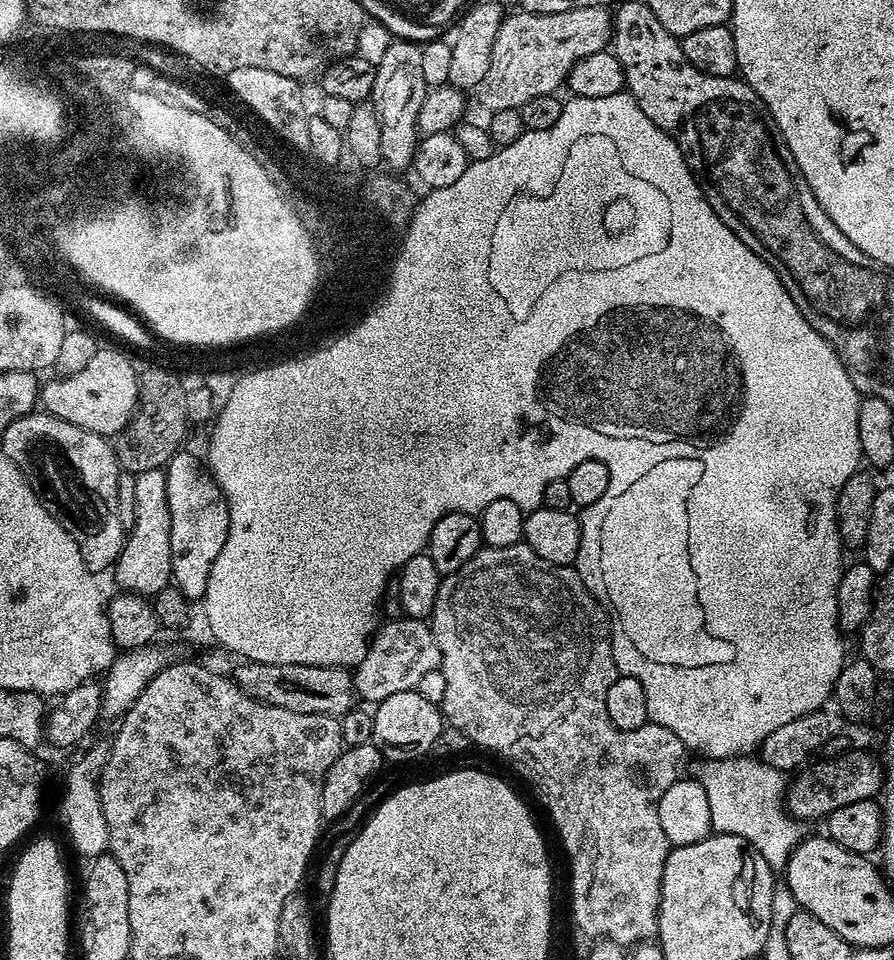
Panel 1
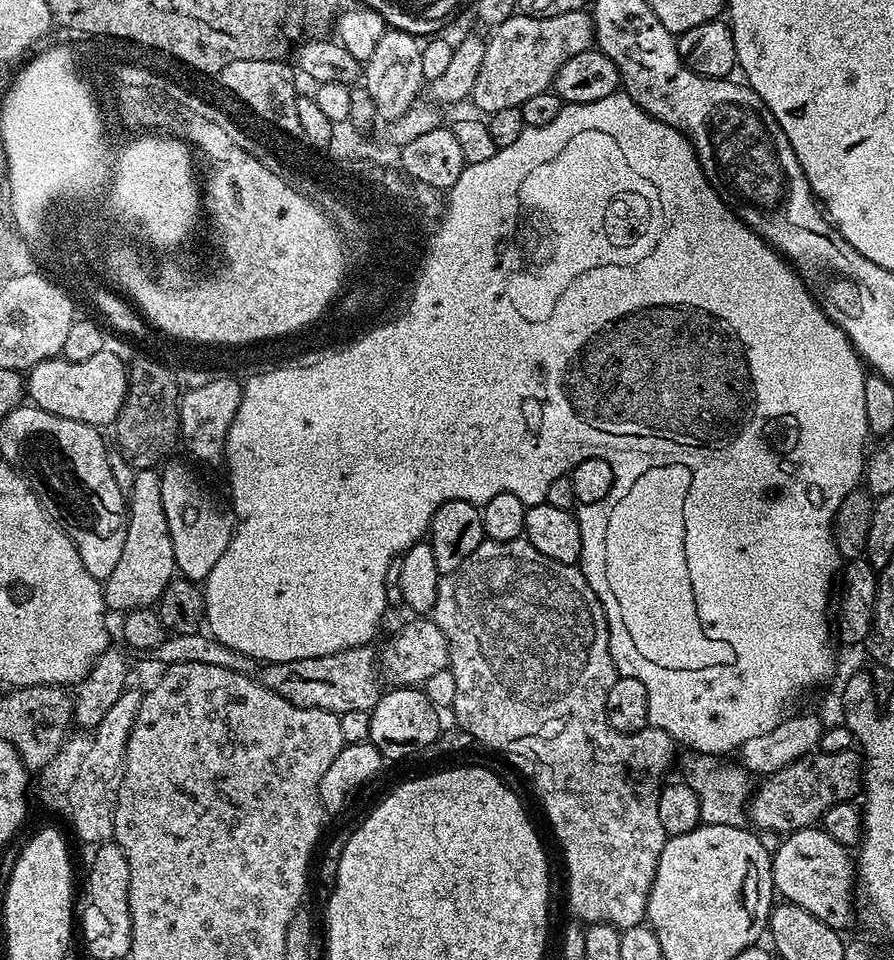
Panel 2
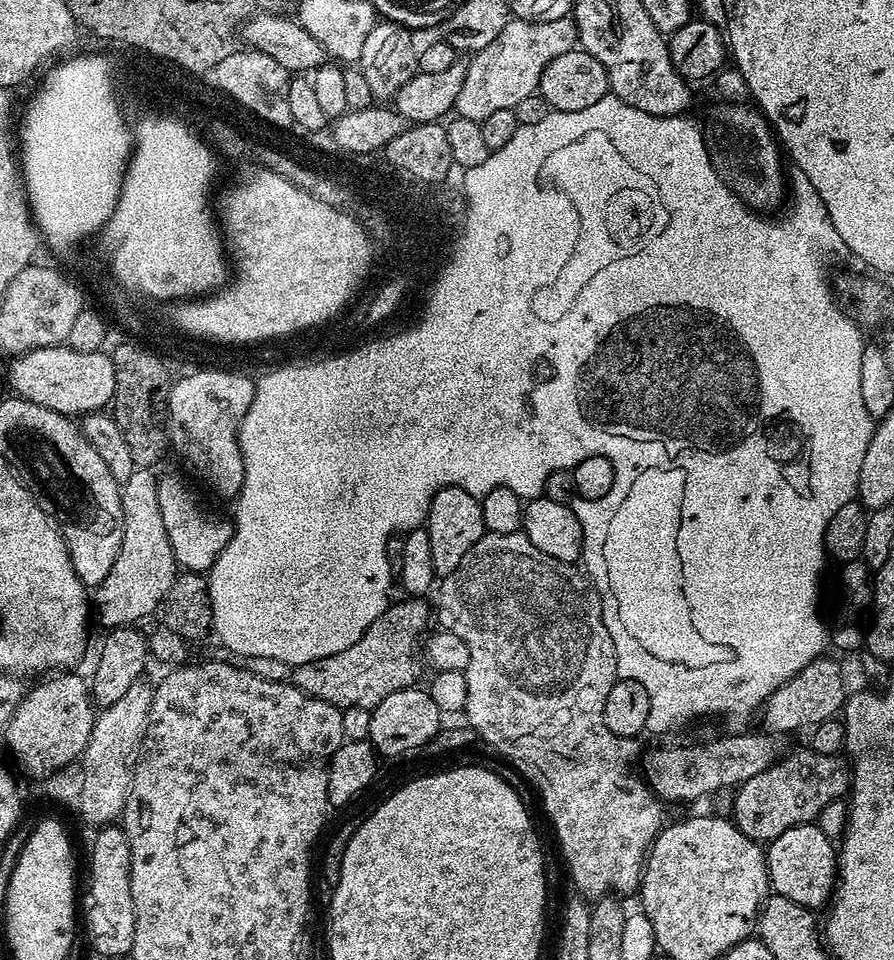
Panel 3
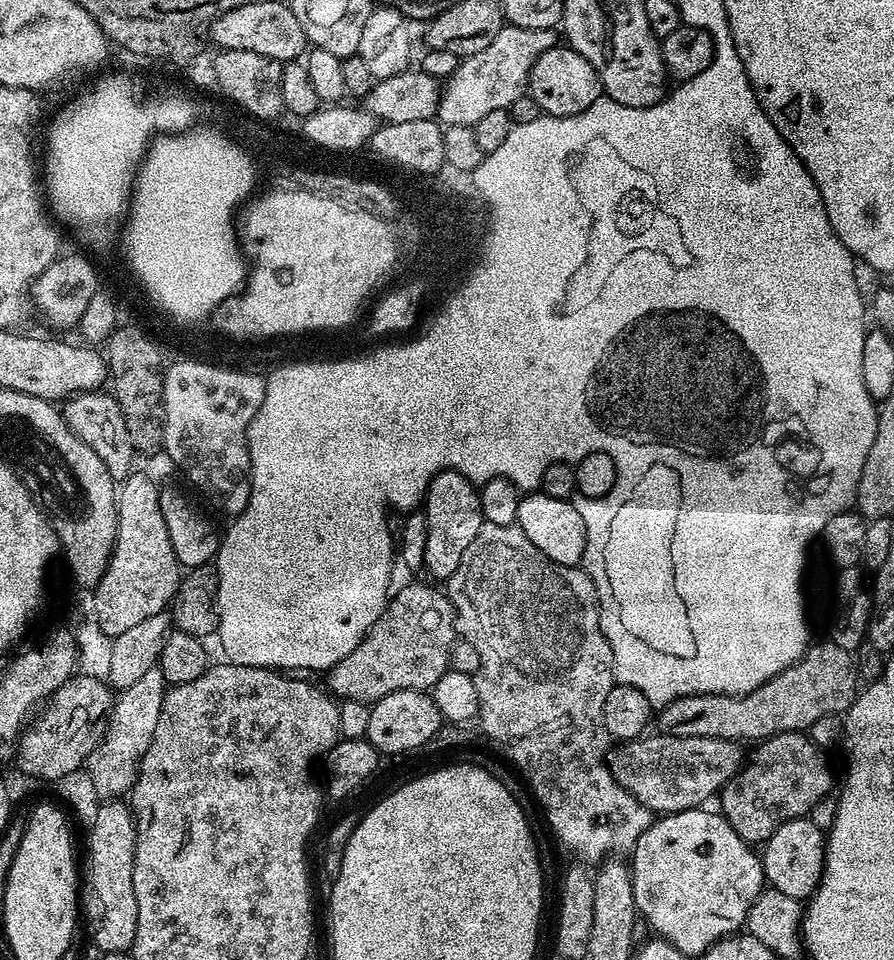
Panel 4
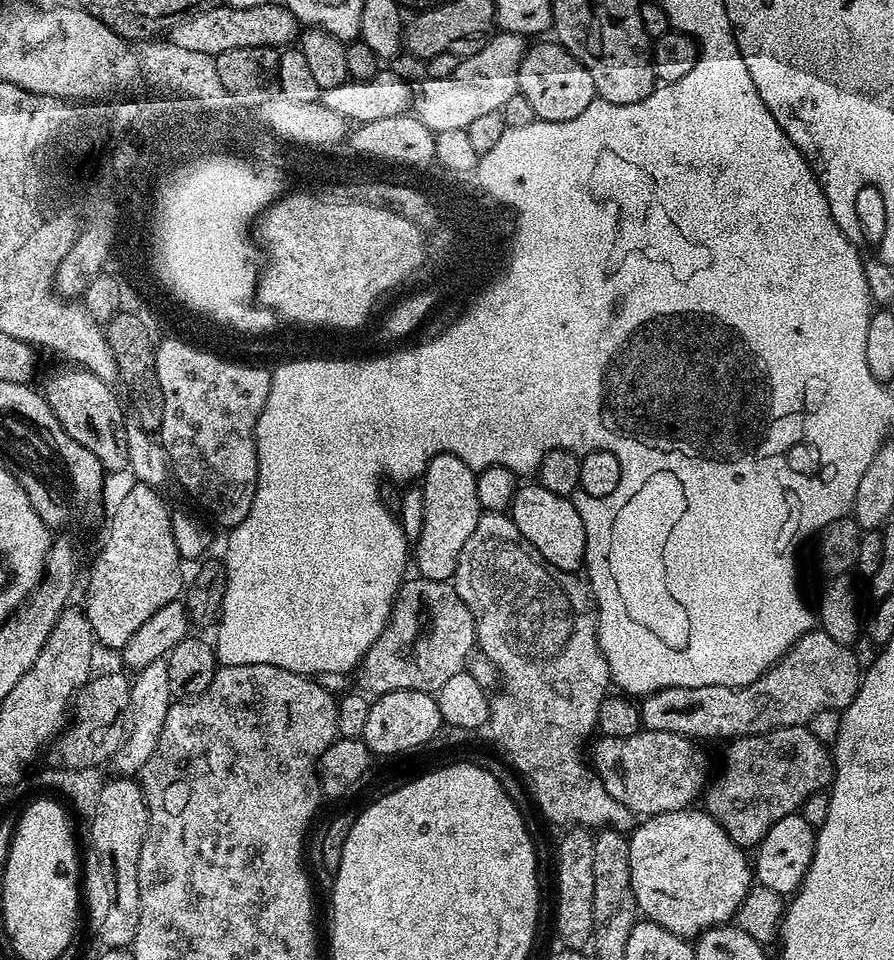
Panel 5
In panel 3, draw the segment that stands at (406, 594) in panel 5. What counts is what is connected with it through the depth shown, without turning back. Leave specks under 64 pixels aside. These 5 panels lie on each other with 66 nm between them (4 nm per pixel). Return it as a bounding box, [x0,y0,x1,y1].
[290,599,429,710]

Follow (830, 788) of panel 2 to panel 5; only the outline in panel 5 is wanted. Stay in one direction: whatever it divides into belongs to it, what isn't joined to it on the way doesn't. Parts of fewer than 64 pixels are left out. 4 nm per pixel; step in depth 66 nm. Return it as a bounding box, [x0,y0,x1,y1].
[702,726,834,849]

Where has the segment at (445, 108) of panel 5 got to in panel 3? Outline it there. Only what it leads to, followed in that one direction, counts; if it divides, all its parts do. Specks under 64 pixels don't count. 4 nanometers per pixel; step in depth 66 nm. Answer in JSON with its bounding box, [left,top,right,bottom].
[455,16,577,121]

